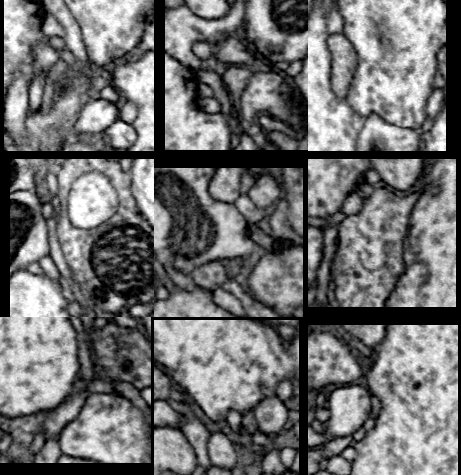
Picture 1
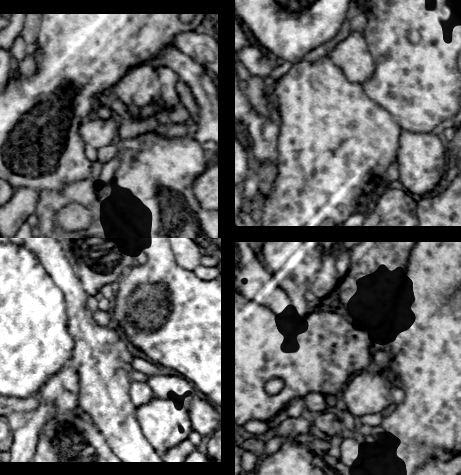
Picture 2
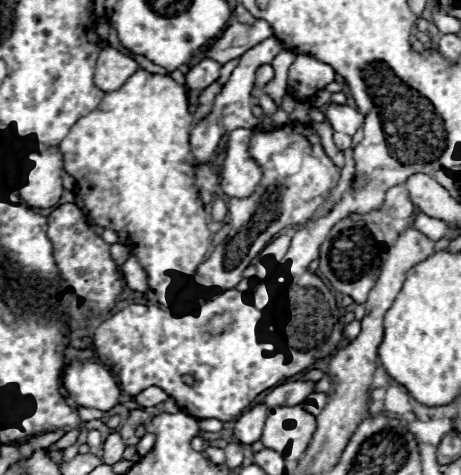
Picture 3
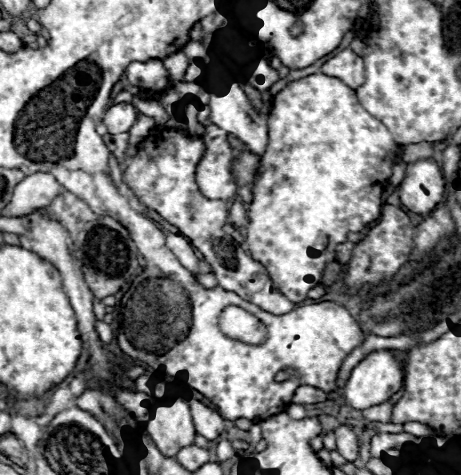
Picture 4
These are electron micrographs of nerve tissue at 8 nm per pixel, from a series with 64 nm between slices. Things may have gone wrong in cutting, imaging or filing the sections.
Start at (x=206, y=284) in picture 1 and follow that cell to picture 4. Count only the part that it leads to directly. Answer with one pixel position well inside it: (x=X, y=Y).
(x=185, y=253)

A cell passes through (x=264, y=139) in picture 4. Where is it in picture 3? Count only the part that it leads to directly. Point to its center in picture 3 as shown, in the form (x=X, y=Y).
(x=232, y=108)

